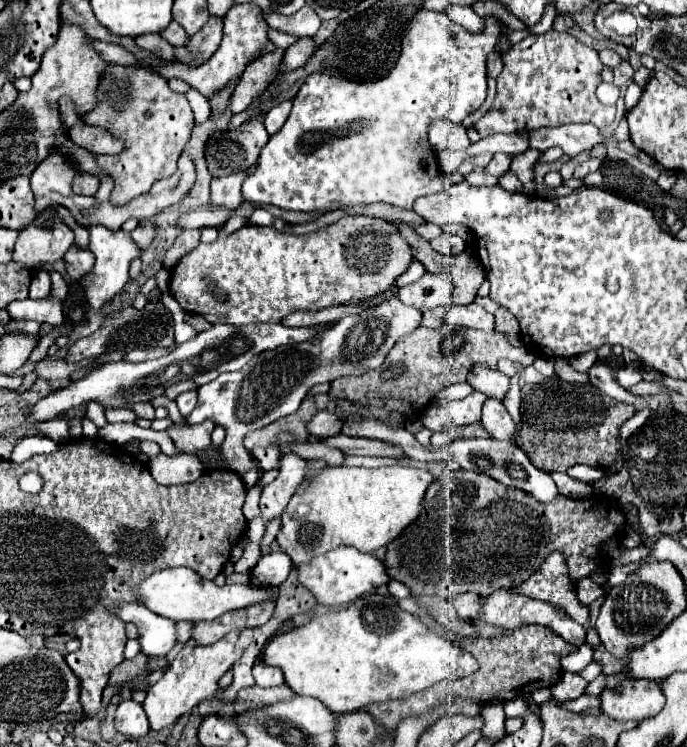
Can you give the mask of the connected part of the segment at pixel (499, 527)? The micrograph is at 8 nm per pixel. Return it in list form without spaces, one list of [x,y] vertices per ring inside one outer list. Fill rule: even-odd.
[[[472,470],[444,472],[428,488],[422,506],[424,512],[420,514],[420,518],[414,520],[394,542],[388,544],[384,564],[390,578],[406,584],[412,594],[438,596],[440,600],[454,600],[464,592],[486,596],[502,586],[520,586],[554,550],[564,554],[570,582],[578,584],[598,568],[606,568],[602,544],[612,538],[620,538],[626,524],[620,504],[612,502],[606,496],[592,494],[588,498],[568,498],[558,494],[552,502],[538,502],[524,490],[502,486],[494,478]]]

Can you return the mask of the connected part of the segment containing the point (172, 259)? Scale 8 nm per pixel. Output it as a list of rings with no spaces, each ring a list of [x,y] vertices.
[[[184,230],[176,238],[174,246],[166,252],[166,256],[164,256],[164,268],[172,268],[182,256],[186,256],[190,250],[194,250],[198,246],[198,242],[200,242],[200,230]]]

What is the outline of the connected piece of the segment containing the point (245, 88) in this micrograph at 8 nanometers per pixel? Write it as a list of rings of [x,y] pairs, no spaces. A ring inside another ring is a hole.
[[[278,48],[270,54],[256,58],[256,62],[246,66],[234,94],[230,96],[230,110],[234,114],[244,112],[254,102],[254,98],[258,98],[260,92],[274,80],[274,76],[278,74],[276,66],[282,60],[282,56],[284,56],[284,50]]]

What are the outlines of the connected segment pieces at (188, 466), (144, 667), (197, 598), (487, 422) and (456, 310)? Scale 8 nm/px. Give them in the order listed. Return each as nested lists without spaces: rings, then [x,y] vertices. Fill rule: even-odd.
[[[160,454],[158,458],[150,460],[148,470],[158,484],[174,486],[174,484],[190,484],[198,480],[204,472],[204,464],[190,454],[176,454],[176,456]]]
[[[144,654],[134,656],[132,660],[122,660],[112,672],[110,672],[110,680],[108,684],[116,688],[116,694],[122,692],[122,688],[126,686],[128,690],[148,690],[148,658]]]
[[[188,568],[160,570],[160,572],[152,574],[150,578],[146,578],[142,582],[138,592],[140,592],[140,602],[146,608],[150,608],[152,612],[156,612],[164,618],[170,618],[174,622],[180,622],[180,620],[192,620],[192,622],[214,620],[224,612],[278,598],[278,594],[274,590],[260,590],[260,588],[254,588],[254,586],[240,586],[240,584],[216,586],[212,580],[204,580],[194,570],[188,570]]]
[[[488,398],[484,408],[482,408],[482,418],[480,424],[484,430],[494,438],[494,440],[510,440],[516,432],[516,424],[510,418],[506,406],[498,400]]]
[[[478,304],[450,306],[446,322],[454,324],[454,326],[466,326],[466,328],[474,328],[474,330],[484,330],[484,332],[494,330],[494,316],[488,314],[484,308],[480,308]]]

